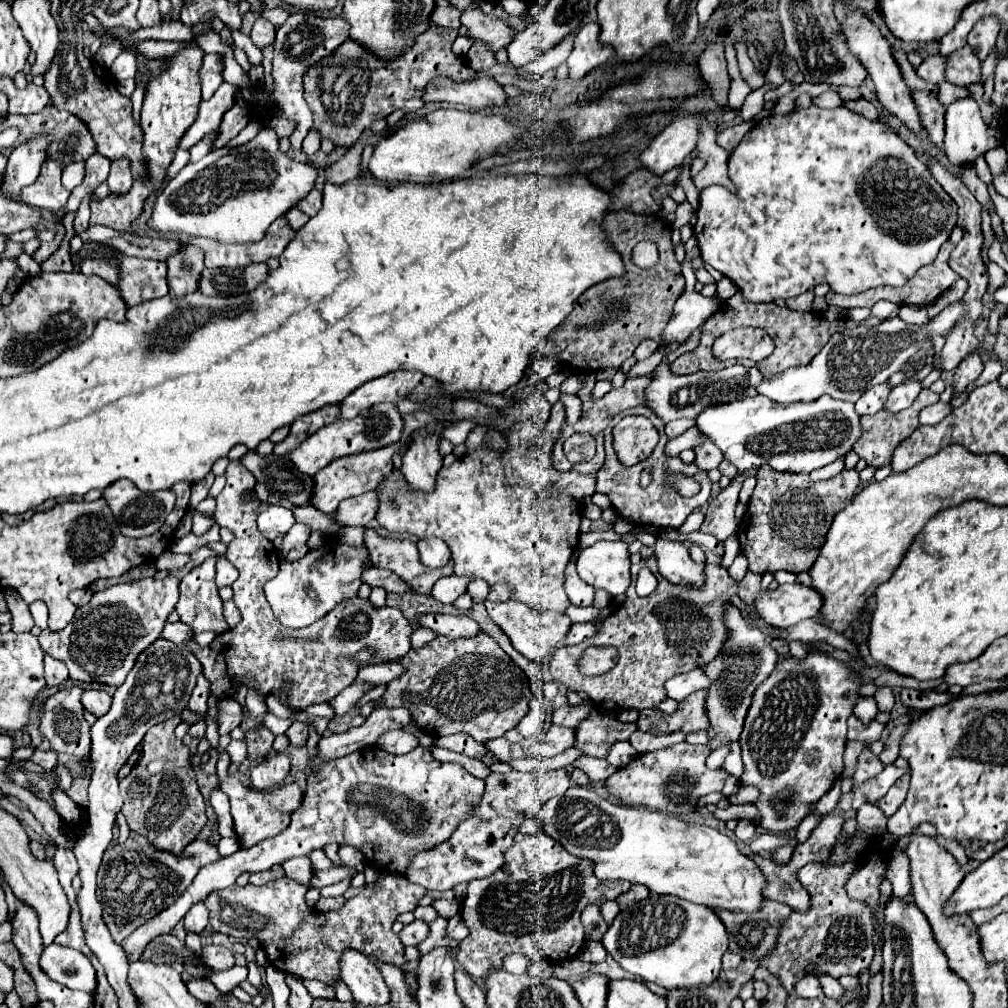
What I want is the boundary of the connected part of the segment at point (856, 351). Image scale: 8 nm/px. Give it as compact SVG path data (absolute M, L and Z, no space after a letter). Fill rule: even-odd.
M959 300L943 308L937 316L929 318L929 322L925 324L907 324L901 318L891 318L871 328L859 326L853 330L837 332L807 366L789 368L779 376L767 378L757 386L757 390L759 394L779 404L797 402L797 400L809 402L817 400L823 394L835 396L839 400L857 402L863 396L863 390L887 382L891 374L899 372L911 358L915 358L923 350L923 346L931 340L931 336L947 336L963 316L965 316L965 304Z

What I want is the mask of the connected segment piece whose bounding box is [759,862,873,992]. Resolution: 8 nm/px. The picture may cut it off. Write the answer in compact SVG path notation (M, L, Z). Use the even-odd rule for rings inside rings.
M819 862L805 864L797 878L801 880L803 888L811 894L811 908L807 914L793 912L779 934L777 948L761 960L761 968L767 968L785 990L793 990L793 986L807 974L827 974L833 978L841 978L845 974L861 976L861 972L869 966L873 958L873 924L869 916L869 908L865 904L849 900L845 894L847 878L857 870L857 864L845 864L839 868L825 868ZM813 952L829 952L829 954L813 954ZM813 964L813 972L807 966Z

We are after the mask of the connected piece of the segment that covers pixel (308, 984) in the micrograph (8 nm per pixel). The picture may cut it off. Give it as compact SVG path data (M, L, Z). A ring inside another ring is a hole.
M303 980L303 986L309 990L313 998L329 998L329 1000L335 998L333 988L321 980Z

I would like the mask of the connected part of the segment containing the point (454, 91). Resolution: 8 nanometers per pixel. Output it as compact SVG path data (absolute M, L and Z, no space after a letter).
M437 76L423 92L425 104L453 102L453 104L465 104L471 110L493 108L505 104L505 100L507 94L491 76L481 76L475 80L459 80L459 82L449 80L449 76Z

